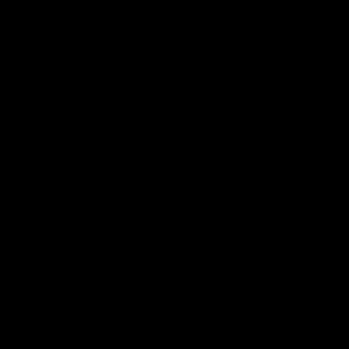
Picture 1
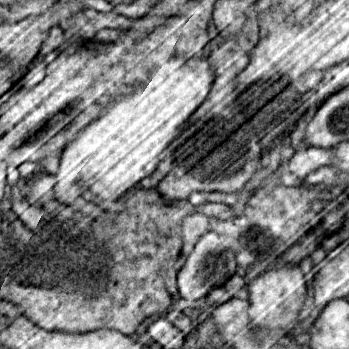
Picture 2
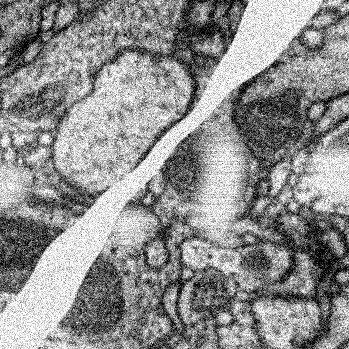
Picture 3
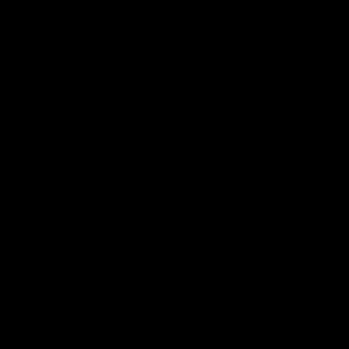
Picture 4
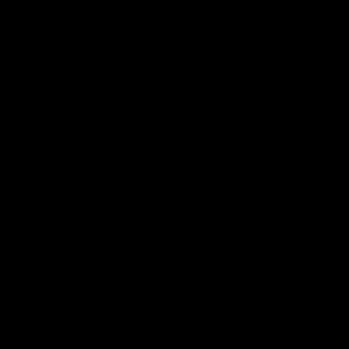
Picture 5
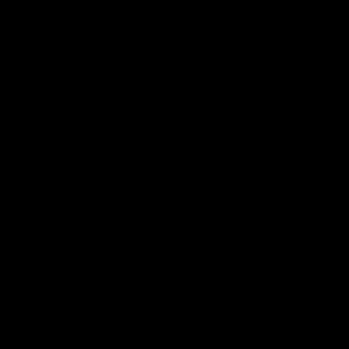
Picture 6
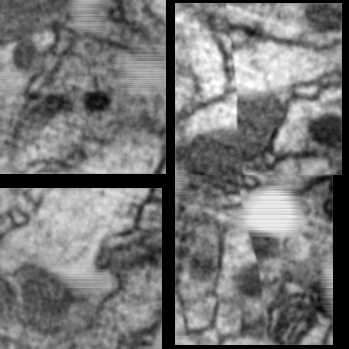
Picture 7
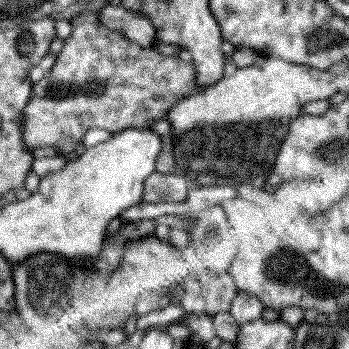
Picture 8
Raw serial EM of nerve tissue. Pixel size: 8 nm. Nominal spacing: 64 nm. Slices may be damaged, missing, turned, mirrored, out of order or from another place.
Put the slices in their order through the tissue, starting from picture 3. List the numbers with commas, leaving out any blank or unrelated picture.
3, 2, 7, 8

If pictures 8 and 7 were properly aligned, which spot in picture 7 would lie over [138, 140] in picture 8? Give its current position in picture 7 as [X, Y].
[139, 153]

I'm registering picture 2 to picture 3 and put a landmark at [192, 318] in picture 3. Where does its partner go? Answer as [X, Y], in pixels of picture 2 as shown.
[193, 294]

